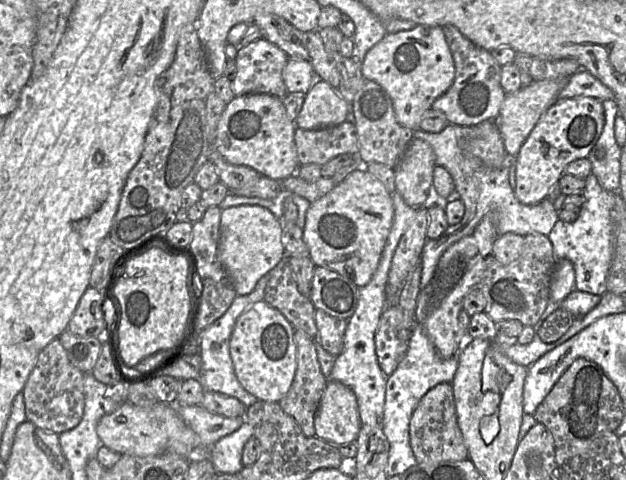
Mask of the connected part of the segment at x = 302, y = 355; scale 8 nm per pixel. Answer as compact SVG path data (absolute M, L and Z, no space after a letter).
M300 329L294 330L294 340L297 346L297 367L293 382L287 394L278 402L282 410L290 415L300 426L307 437L315 436L314 418L327 385L326 378L320 367L314 339Z

